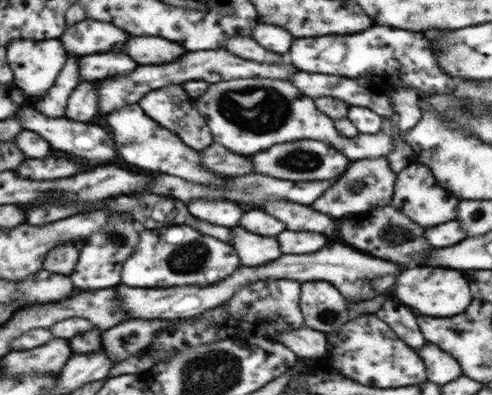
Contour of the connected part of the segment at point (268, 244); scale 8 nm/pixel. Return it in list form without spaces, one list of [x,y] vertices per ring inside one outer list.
[[[242,226],[232,228],[232,244],[238,248],[238,256],[242,256],[244,266],[262,266],[283,255],[276,238],[252,234]]]

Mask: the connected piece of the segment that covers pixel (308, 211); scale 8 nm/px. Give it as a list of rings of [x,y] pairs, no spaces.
[[[266,200],[260,208],[266,208],[266,212],[270,216],[284,222],[286,228],[290,228],[290,230],[320,232],[320,234],[326,234],[328,238],[334,238],[338,232],[336,224],[330,216],[320,214],[320,212],[312,210],[310,206],[302,206],[302,204],[294,204],[294,202],[286,202],[286,200]]]

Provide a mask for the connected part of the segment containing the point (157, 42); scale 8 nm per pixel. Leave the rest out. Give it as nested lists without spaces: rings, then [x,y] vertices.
[[[134,36],[124,52],[128,56],[132,56],[138,64],[168,64],[178,60],[182,54],[186,54],[186,50],[180,44],[168,42],[164,38],[138,38]]]

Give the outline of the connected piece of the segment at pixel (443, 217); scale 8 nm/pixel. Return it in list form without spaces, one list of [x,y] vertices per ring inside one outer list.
[[[410,163],[396,176],[394,195],[390,205],[394,206],[396,210],[404,212],[416,224],[422,224],[422,226],[430,228],[430,226],[438,226],[438,224],[454,220],[456,218],[458,200],[452,194],[448,194],[448,190],[438,188],[438,184],[434,182],[432,172],[428,166],[416,166],[416,164]]]

